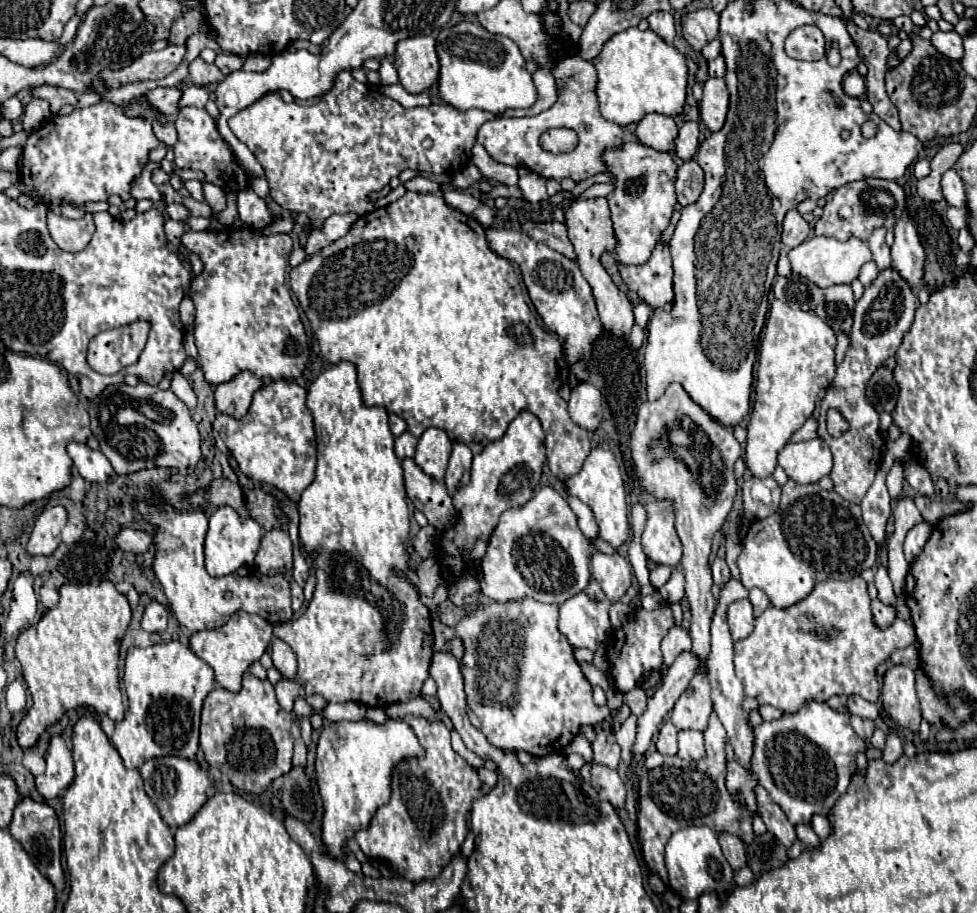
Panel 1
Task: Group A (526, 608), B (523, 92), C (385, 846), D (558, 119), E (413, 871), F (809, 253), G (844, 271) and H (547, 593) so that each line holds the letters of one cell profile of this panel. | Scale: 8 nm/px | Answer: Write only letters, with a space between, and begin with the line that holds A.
A
B
C E
D
F G
H

